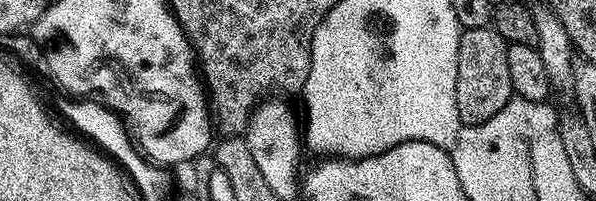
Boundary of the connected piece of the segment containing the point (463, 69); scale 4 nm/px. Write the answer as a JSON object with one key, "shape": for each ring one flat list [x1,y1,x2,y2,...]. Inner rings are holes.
{"shape":[[480,26,474,30,462,29,459,40,458,79,454,92,462,127,482,126,514,97,511,72,507,68,508,51,507,43,489,26]]}

